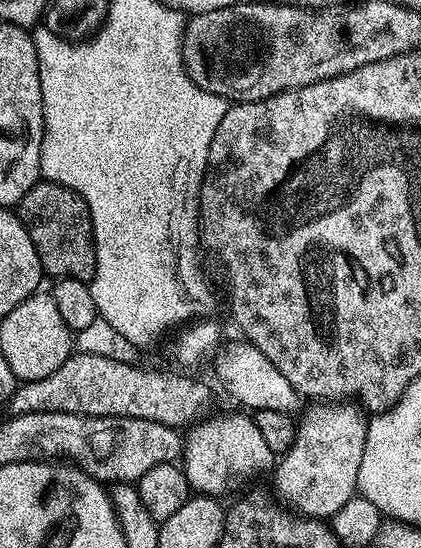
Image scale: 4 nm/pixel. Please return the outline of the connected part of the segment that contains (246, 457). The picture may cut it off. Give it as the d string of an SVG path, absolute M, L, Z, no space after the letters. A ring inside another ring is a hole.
M225 417L213 425L204 424L193 441L184 444L183 468L192 490L198 494L224 497L249 481L274 470L277 456L262 439L254 418Z

